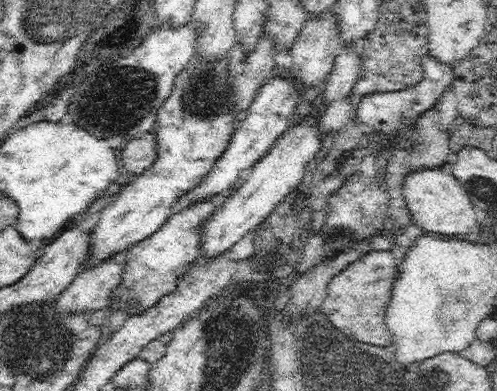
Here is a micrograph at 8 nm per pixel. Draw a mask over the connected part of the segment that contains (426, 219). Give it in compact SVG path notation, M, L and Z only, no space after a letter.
M441 169L412 171L405 177L403 194L411 213L411 223L424 232L456 238L473 238L479 233L481 224L477 220L476 206L452 174L444 174Z

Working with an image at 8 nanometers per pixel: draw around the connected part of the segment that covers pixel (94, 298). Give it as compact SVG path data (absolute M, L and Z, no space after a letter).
M124 253L113 255L98 264L83 266L70 286L55 301L55 310L64 314L91 314L108 306L112 292L120 286L124 269Z

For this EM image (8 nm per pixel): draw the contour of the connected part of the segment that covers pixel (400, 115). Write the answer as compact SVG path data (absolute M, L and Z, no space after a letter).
M424 54L421 61L423 77L413 87L392 92L373 92L361 98L357 108L357 117L369 131L376 133L377 140L385 138L385 135L392 134L392 132L398 133L404 129L412 128L418 122L420 114L430 110L430 108L435 108L438 98L454 82L454 73L450 64L444 64L430 54Z

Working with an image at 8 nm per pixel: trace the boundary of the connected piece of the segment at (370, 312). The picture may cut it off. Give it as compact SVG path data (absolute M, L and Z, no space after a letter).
M377 247L370 250L332 278L321 311L326 312L330 322L346 336L361 343L390 347L393 336L388 332L384 318L392 297L398 266L399 261L392 255L391 249Z

